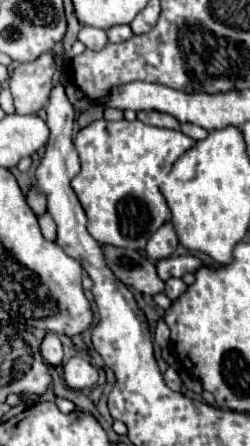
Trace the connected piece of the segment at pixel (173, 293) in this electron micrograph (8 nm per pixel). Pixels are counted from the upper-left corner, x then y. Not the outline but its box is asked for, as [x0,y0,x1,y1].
[165,279,187,301]

